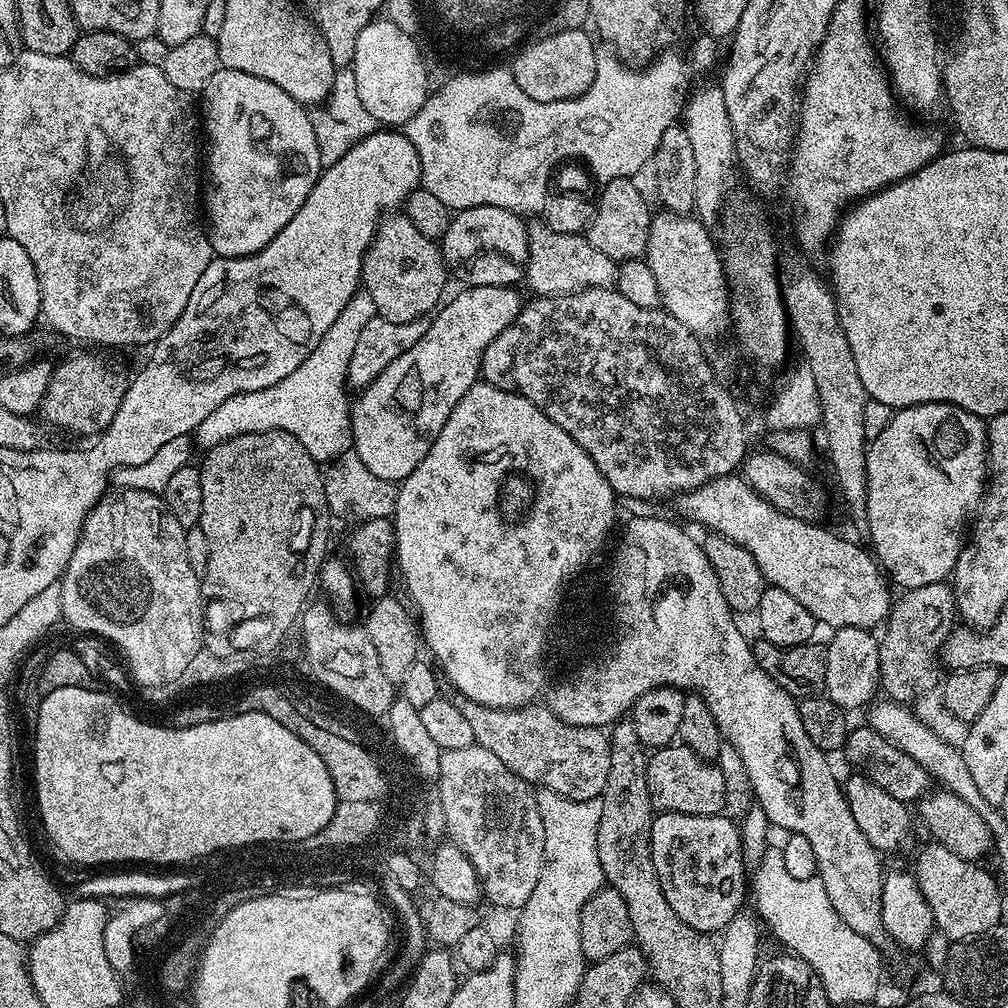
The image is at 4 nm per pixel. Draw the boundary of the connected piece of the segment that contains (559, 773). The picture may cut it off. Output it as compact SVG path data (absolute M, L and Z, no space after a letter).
M465 696L455 697L458 710L466 714L470 727L474 730L476 743L482 745L490 754L494 754L505 766L510 766L518 778L537 789L554 790L571 800L594 800L604 793L606 778L610 774L609 737L601 729L590 726L570 726L562 722L547 706L529 706L526 708L487 708L478 702L470 702Z

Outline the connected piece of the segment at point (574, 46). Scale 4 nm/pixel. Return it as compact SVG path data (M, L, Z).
M583 27L570 29L525 44L515 53L517 56L510 63L514 82L518 82L522 91L530 94L534 102L569 100L590 90L596 73L598 49L592 45L593 37L588 37L585 32Z

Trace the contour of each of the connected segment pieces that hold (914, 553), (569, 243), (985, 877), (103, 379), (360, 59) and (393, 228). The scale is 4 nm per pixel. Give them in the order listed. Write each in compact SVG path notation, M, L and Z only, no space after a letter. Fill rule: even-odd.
M943 402L915 404L893 416L868 445L866 536L872 539L871 551L891 583L907 590L951 577L970 521L984 499L988 430L981 417Z
M543 222L528 224L528 266L526 269L526 284L533 288L536 296L565 296L571 292L581 292L583 288L610 288L616 282L617 261L606 258L602 250L594 250L587 235L575 232L562 234L555 232Z
M928 842L916 860L917 886L929 904L935 927L951 941L981 936L1001 923L1004 904L1000 901L997 877L980 866L966 858L958 858L954 850L946 850L946 846L935 842Z
M80 350L77 356L57 363L52 369L50 386L46 388L46 398L42 398L39 415L44 416L43 423L49 429L61 428L72 436L99 437L106 431L130 383L129 373L124 373L116 364L111 364L104 356L95 356L95 351Z
M387 18L372 20L358 34L352 63L358 96L379 125L398 128L407 124L430 95L428 70L414 39L411 33Z
M388 214L381 219L372 245L364 255L362 288L374 298L374 306L382 318L390 322L425 319L437 311L447 280L450 280L448 265L437 241L420 233L406 214Z

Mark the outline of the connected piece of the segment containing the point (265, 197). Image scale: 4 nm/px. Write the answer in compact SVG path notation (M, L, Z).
M223 66L206 82L202 99L202 132L206 137L206 187L202 204L206 209L208 240L217 257L252 256L261 252L282 226L298 214L302 202L314 190L322 165L312 117L305 105L274 86L274 82Z

